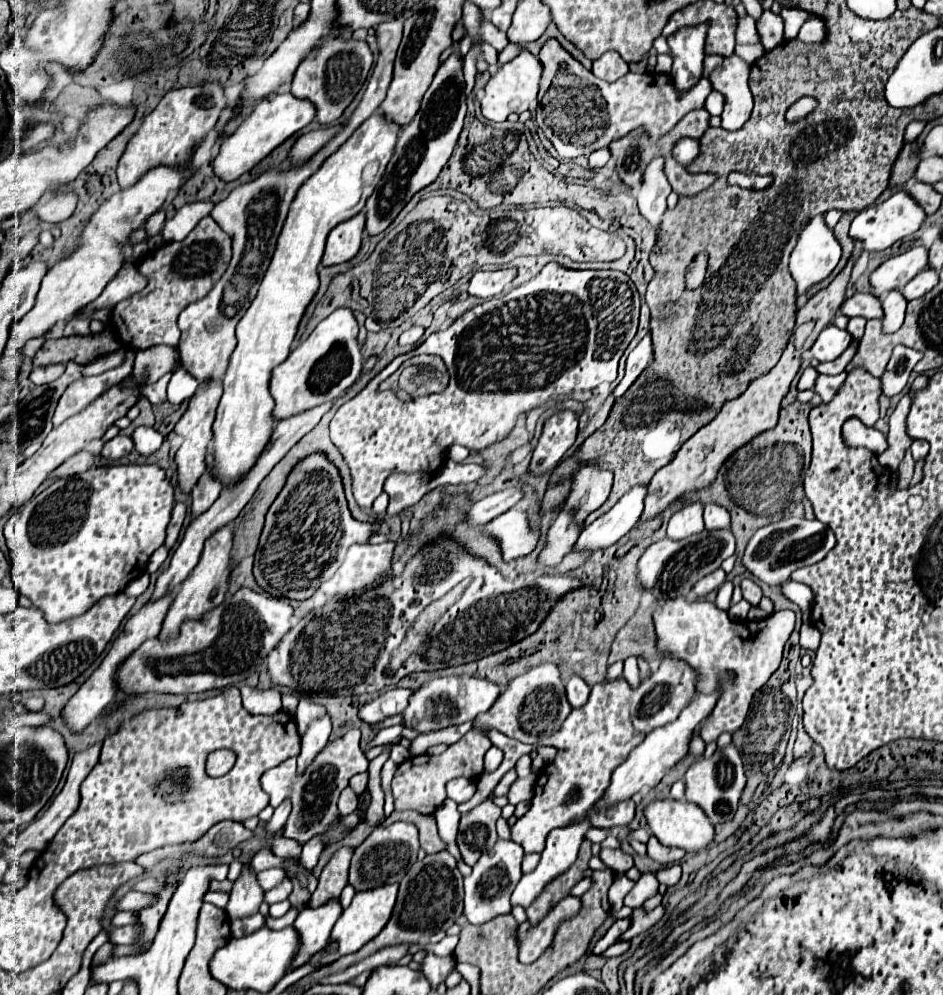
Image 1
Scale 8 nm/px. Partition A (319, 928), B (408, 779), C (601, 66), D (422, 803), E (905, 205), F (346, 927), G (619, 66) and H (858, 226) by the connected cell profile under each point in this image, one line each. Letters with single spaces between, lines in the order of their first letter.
A
B D
C G
E H
F

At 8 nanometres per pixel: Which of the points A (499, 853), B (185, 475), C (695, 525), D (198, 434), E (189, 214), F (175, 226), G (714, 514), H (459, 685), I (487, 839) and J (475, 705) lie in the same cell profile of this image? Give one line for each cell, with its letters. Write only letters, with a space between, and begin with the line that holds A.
A
B D
C
E F
G
H J
I

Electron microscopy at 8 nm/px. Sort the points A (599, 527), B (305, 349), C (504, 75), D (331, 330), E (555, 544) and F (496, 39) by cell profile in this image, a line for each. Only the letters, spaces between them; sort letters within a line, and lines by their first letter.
A
B D
C
E
F

